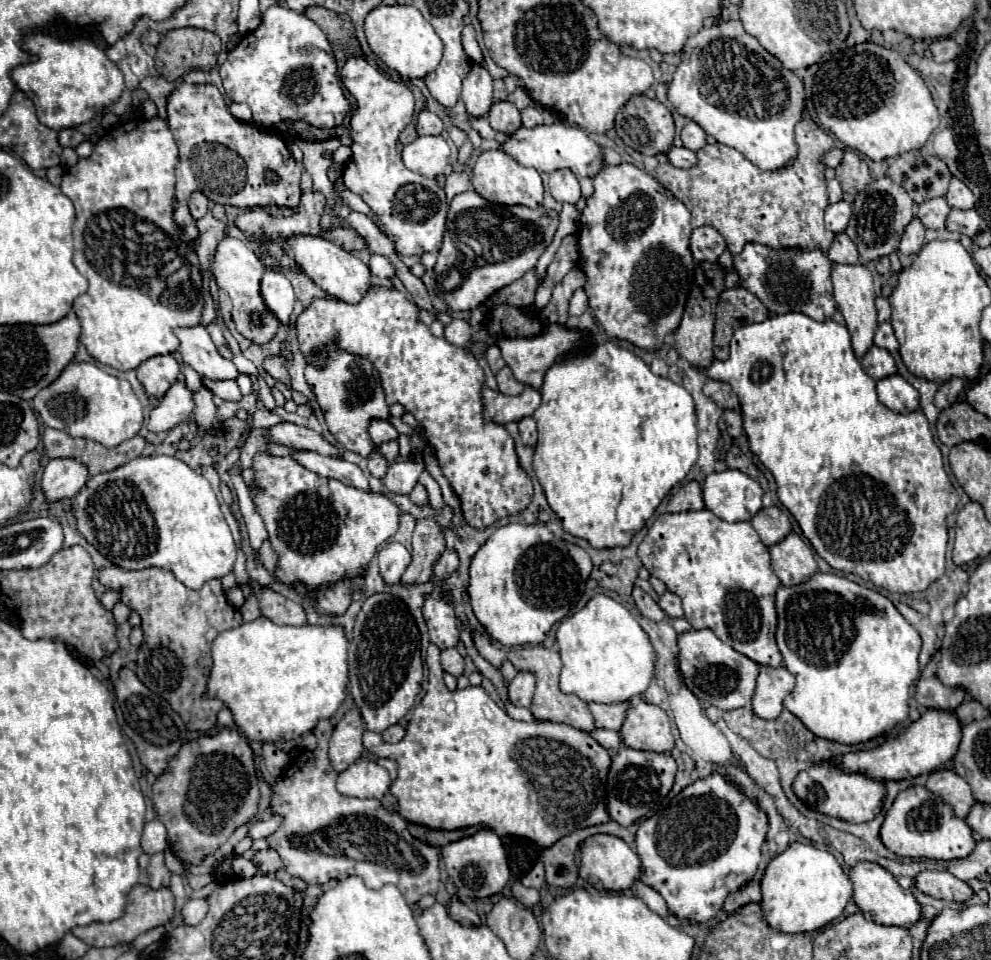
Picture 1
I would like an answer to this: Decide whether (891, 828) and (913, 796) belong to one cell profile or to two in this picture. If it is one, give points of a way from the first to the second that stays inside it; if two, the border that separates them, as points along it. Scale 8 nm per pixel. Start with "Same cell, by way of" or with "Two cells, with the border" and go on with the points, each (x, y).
Same cell, by way of (899, 812)

